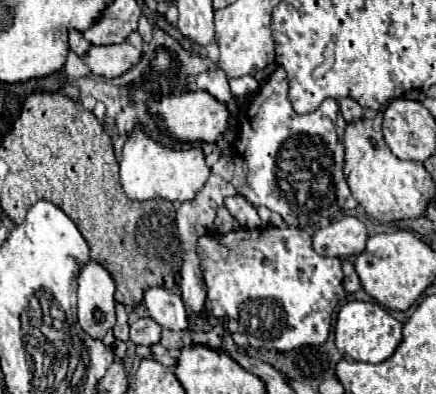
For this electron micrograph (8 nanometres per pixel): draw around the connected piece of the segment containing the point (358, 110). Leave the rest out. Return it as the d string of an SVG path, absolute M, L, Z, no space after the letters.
M340 98L338 104L340 104L340 112L342 112L346 122L356 122L364 116L362 106L358 106L358 102L354 102L352 98Z

